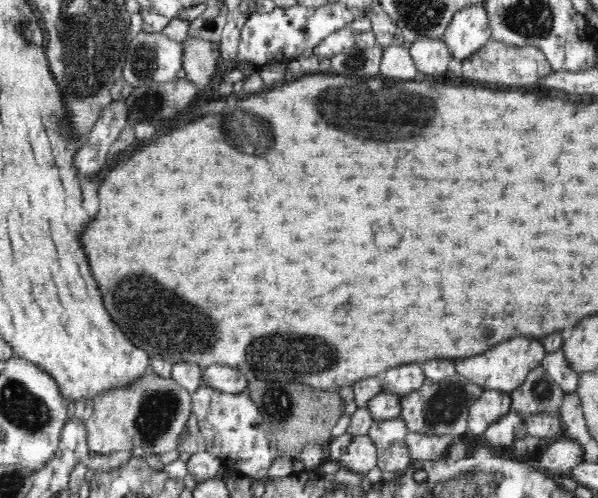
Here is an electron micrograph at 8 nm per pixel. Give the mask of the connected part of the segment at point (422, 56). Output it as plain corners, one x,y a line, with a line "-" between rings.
420,38
411,43
409,52
417,71
422,71
427,77
444,73
452,60
448,46
440,39

